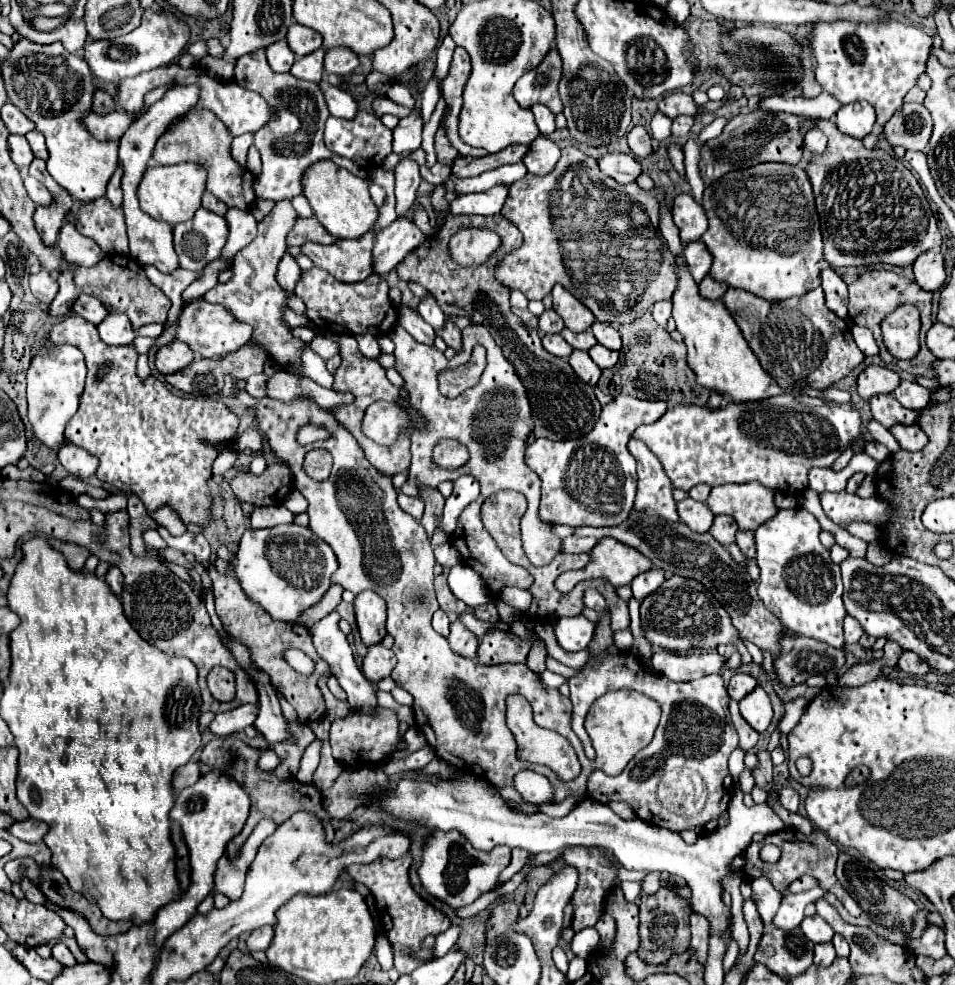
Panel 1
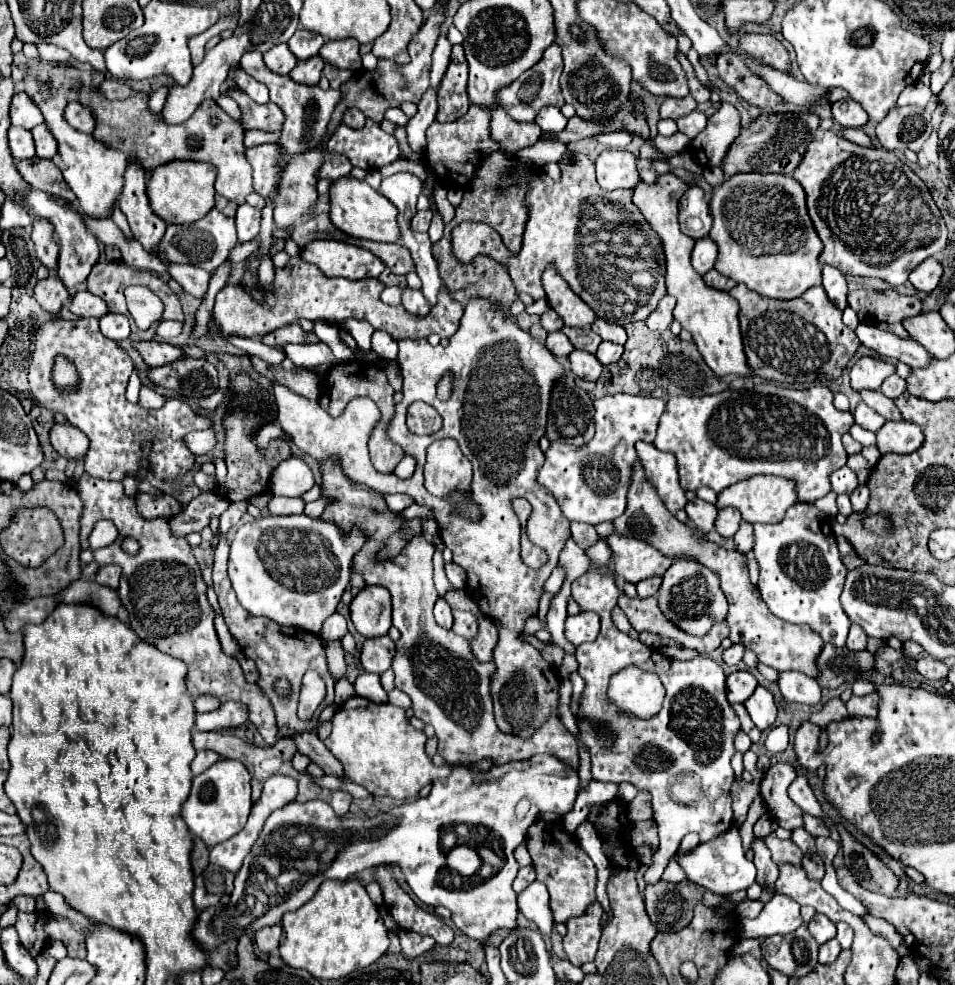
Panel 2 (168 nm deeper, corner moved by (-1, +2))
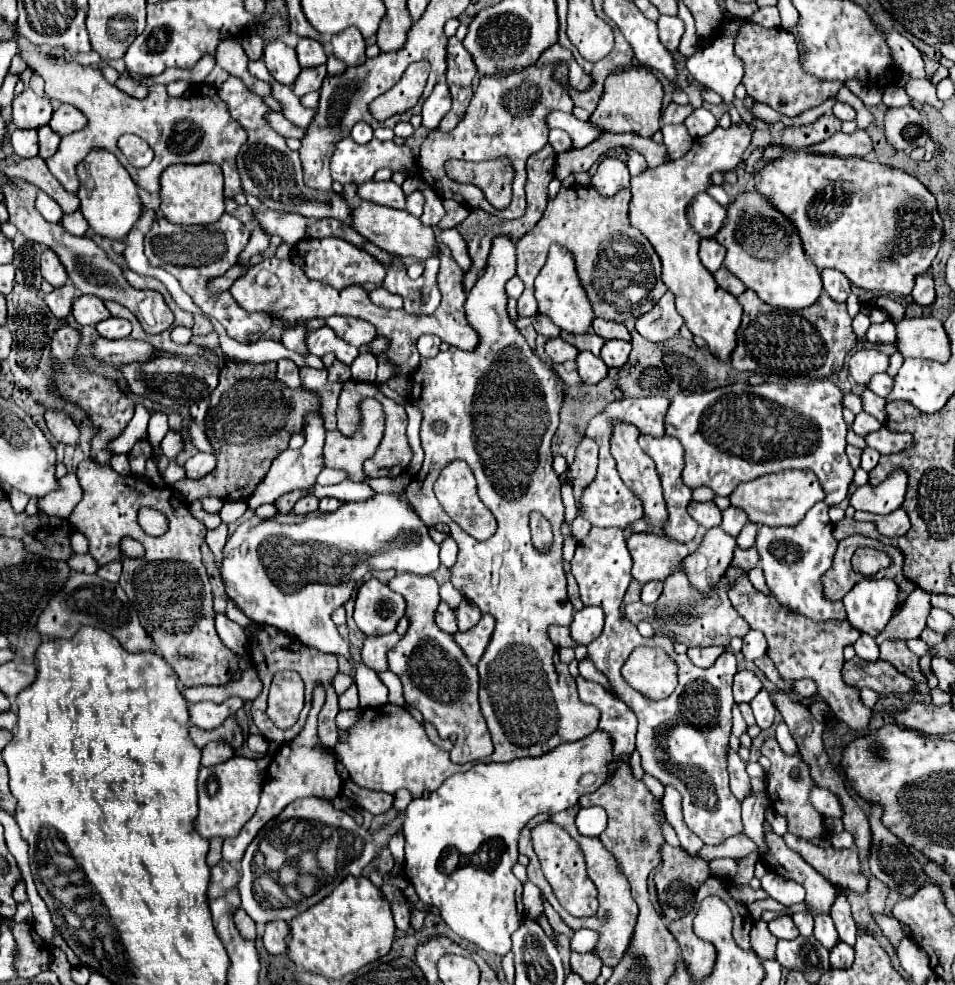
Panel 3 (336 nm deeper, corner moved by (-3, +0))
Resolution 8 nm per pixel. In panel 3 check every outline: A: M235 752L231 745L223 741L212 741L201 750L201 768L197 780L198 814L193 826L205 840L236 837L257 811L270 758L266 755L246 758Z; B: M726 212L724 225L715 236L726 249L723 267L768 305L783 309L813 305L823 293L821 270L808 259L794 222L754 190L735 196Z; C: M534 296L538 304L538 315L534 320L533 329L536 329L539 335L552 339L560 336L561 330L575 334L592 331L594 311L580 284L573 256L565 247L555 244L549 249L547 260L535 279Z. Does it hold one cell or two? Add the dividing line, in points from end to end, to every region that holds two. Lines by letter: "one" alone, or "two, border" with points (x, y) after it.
A: two, border (235, 755), (212, 766), (201, 766)
B: one
C: two, border (538, 314), (545, 314), (560, 330)

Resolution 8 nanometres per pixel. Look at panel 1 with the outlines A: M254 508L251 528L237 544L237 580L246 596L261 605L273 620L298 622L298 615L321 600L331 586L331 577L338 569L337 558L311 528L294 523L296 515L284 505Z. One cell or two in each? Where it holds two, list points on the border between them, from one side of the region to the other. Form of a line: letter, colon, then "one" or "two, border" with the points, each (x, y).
A: two, border (292, 522), (279, 523), (270, 527), (251, 528)

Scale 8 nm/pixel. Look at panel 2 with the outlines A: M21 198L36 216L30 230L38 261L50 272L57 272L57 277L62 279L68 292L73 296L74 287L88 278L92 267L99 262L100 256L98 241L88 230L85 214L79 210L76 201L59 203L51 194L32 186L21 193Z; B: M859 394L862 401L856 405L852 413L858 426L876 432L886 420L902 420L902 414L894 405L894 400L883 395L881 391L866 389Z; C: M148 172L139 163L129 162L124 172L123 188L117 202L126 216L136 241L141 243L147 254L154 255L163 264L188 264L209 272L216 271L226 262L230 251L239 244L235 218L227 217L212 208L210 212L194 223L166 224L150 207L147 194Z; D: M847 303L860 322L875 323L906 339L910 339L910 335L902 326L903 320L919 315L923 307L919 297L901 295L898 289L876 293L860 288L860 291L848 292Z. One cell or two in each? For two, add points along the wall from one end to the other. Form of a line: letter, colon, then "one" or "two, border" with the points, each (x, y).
A: two, border (36, 218), (46, 219), (53, 227), (58, 244), (57, 271)
B: two, border (861, 401), (874, 409), (886, 419)
C: two, border (167, 224), (160, 241), (154, 248), (154, 254)
D: one

